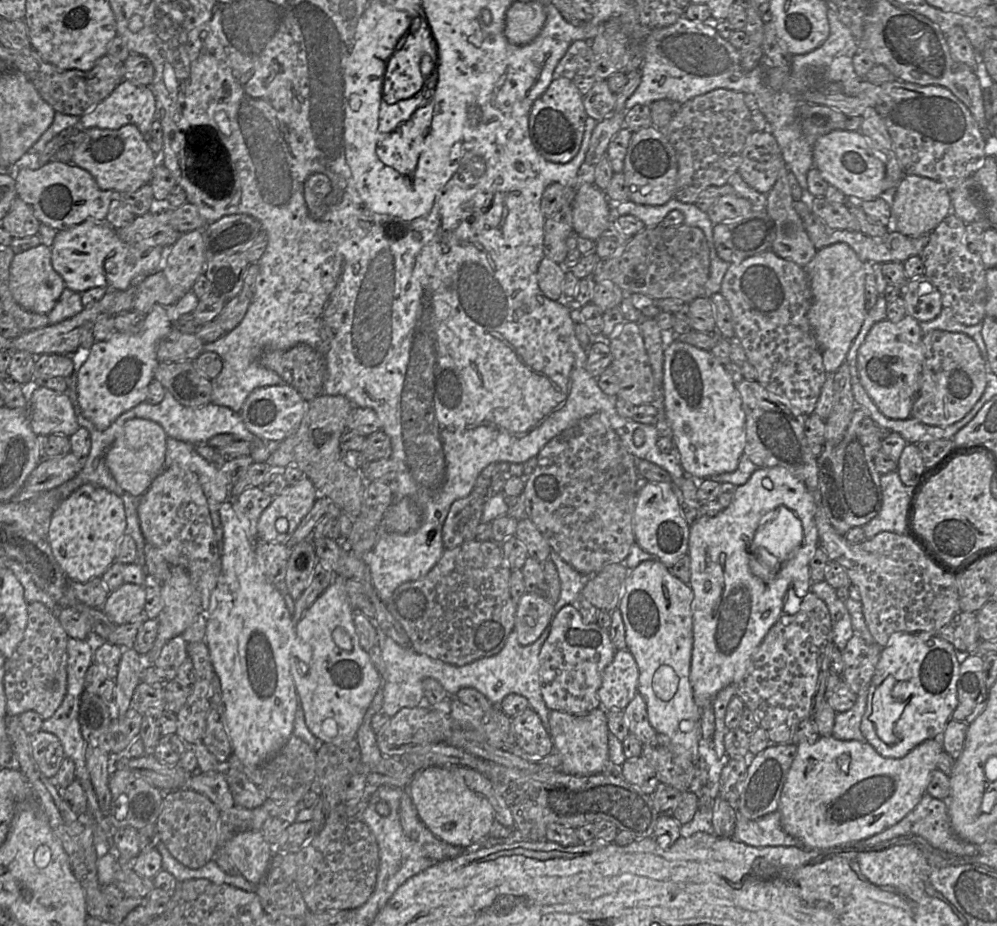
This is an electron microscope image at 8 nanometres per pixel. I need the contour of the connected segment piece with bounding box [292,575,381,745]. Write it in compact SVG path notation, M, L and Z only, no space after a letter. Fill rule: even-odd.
M334 575L330 586L314 601L299 622L295 624L297 636L312 649L309 664L297 660L293 668L293 680L300 697L305 722L320 743L342 744L356 738L380 685L381 676L372 664L369 654L360 645L354 625L352 608L343 576ZM336 627L345 629L351 637L352 649L340 649L332 639Z

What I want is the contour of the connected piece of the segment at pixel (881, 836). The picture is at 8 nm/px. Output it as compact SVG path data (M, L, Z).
M925 793L915 808L895 825L875 834L859 846L873 846L903 835L916 835L925 839L933 847L955 855L974 856L979 853L978 846L958 837L952 829L945 800L937 799Z

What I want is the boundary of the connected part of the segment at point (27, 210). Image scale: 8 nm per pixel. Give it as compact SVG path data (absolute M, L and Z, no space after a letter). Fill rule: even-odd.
M17 197L2 218L1 226L13 238L23 238L38 234L40 222L35 217L31 206Z

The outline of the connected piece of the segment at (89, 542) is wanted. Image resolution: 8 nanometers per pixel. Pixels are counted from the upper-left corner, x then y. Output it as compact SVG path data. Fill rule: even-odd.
M84 484L54 510L47 540L58 564L69 580L80 583L100 578L114 563L117 546L126 531L124 504L113 492Z

